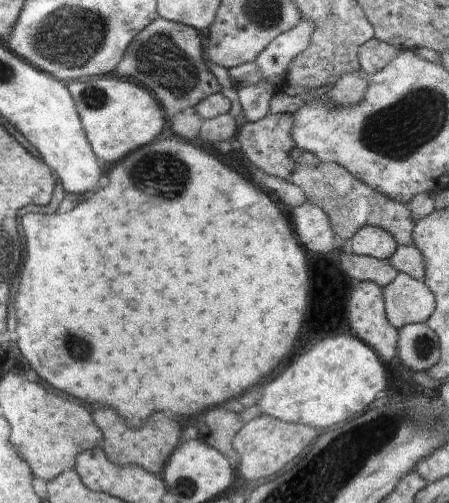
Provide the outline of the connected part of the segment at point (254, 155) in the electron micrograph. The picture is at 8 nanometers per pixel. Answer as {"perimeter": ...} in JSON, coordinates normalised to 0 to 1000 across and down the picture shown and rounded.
{"perimeter":[[[646,225],[637,227],[590,227],[575,241],[552,241],[532,258],[521,282],[532,298],[543,304],[570,334],[601,346],[601,350],[641,358],[650,342],[659,342],[664,320],[646,310],[646,302],[659,294],[650,274],[650,254],[655,254],[655,235]]]}

